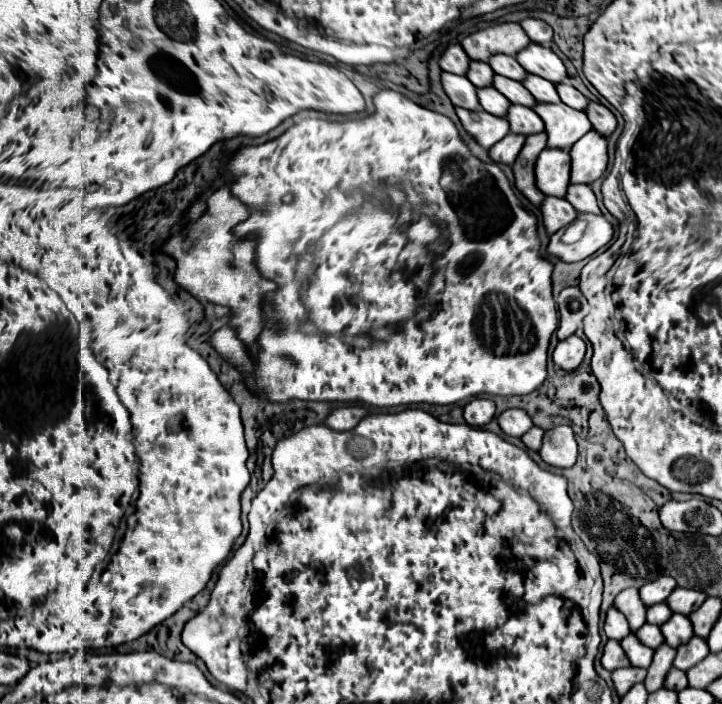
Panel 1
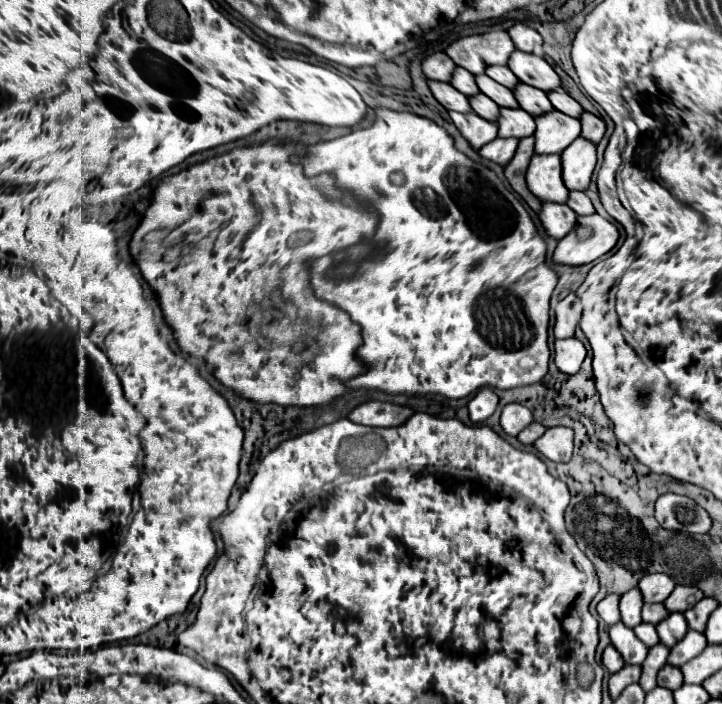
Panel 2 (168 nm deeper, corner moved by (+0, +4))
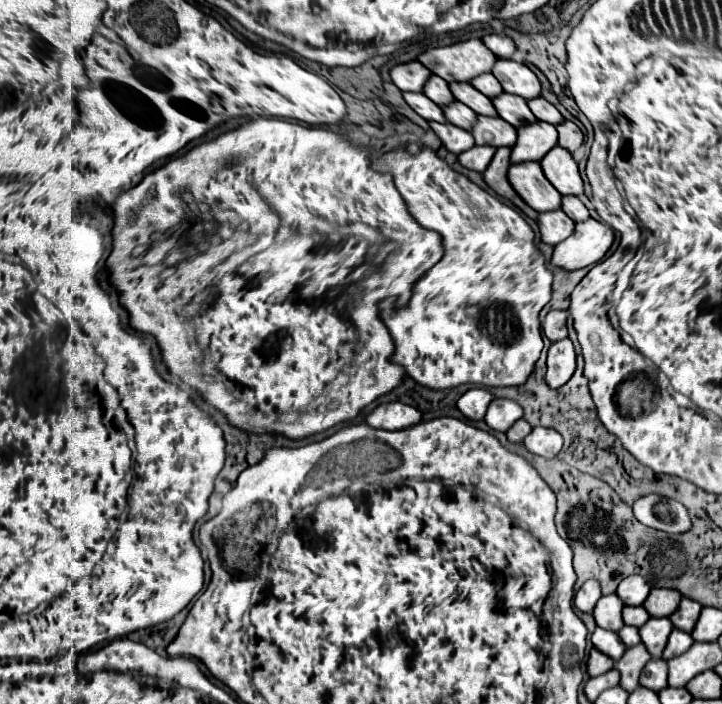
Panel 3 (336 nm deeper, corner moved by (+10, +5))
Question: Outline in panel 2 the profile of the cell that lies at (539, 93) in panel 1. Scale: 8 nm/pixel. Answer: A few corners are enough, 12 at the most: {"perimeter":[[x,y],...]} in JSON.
{"perimeter":[[518,84],[514,96],[534,118],[552,112],[546,92]]}

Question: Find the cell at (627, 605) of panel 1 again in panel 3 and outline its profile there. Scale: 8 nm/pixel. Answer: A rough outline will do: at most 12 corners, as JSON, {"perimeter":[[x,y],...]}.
{"perimeter":[[616,593],[604,595],[592,615],[598,627],[620,631],[624,603]]}

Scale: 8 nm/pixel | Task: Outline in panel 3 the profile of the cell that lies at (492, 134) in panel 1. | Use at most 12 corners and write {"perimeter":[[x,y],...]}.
{"perimeter":[[452,123],[430,127],[450,153],[460,155],[474,147],[474,135]]}

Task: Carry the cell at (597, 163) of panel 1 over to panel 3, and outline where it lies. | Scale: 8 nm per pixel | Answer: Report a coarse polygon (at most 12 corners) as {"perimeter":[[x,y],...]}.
{"perimeter":[[556,145],[540,161],[546,179],[562,195],[582,195],[572,153]]}

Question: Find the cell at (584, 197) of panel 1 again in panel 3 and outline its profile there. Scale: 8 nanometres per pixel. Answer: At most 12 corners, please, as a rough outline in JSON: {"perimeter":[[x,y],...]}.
{"perimeter":[[574,195],[562,197],[562,211],[572,221],[590,217],[584,203]]}

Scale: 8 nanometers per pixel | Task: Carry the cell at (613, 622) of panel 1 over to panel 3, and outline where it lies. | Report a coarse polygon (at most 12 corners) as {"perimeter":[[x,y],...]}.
{"perimeter":[[586,581],[574,595],[574,607],[592,613],[602,591]]}

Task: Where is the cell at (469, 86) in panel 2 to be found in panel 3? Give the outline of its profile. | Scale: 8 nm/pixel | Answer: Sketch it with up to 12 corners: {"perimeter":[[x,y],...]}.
{"perimeter":[[432,75],[424,87],[438,105],[454,101],[448,83]]}

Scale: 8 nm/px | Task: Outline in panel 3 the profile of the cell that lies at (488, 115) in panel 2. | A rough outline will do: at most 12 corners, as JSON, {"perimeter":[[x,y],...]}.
{"perimeter":[[460,101],[446,105],[450,123],[470,131],[478,119],[476,111]]}

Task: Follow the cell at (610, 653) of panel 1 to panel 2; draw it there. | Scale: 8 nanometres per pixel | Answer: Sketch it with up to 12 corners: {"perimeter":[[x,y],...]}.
{"perimeter":[[606,646],[602,664],[610,674],[624,668],[618,650]]}

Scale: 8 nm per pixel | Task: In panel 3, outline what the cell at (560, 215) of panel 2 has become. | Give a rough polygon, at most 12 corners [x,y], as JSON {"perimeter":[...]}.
{"perimeter":[[564,211],[538,213],[542,241],[564,241],[574,221]]}

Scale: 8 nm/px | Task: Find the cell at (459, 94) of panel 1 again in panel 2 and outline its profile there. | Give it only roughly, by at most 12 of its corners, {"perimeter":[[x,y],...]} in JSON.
{"perimeter":[[430,82],[432,96],[454,112],[472,112],[468,98],[448,82]]}

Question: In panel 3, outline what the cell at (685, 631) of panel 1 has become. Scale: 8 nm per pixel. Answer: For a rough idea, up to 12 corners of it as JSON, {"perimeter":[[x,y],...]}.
{"perimeter":[[652,617],[640,637],[652,657],[660,657],[672,621]]}

